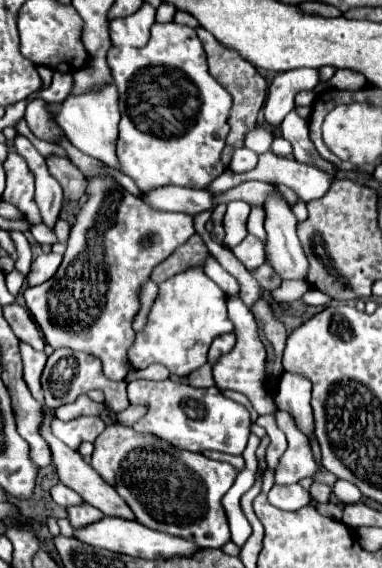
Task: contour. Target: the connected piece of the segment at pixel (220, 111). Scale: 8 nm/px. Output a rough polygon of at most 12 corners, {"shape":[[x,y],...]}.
{"shape":[[193,28],[109,48],[121,172],[209,188],[231,94]]}

